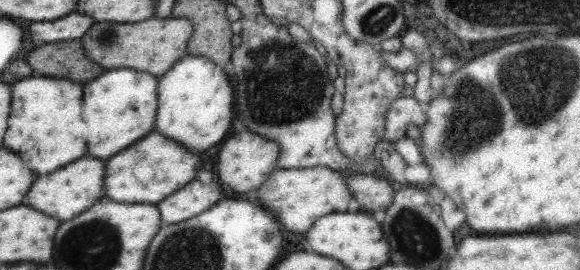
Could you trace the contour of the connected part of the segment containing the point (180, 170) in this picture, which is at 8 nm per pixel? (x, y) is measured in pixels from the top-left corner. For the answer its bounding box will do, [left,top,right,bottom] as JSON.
[105,130,202,204]

